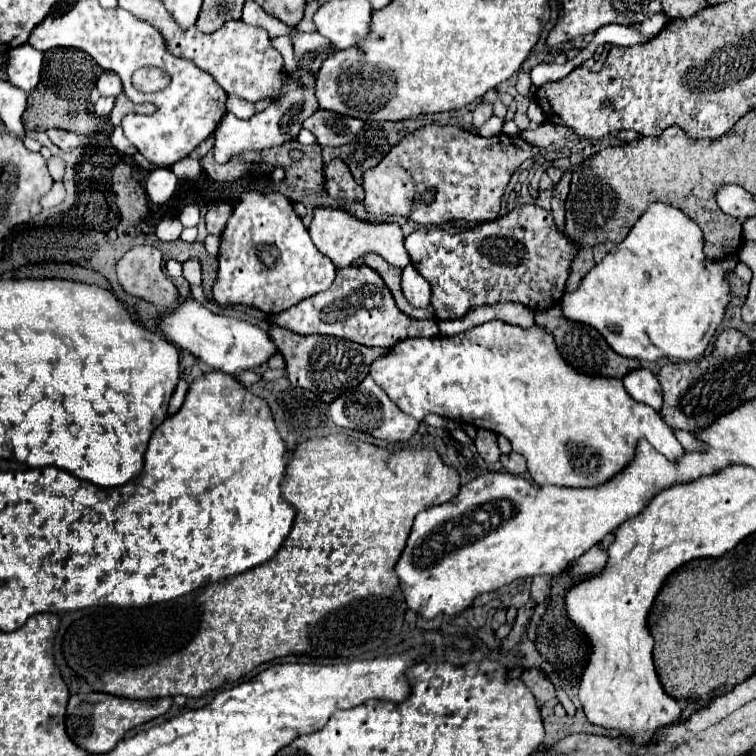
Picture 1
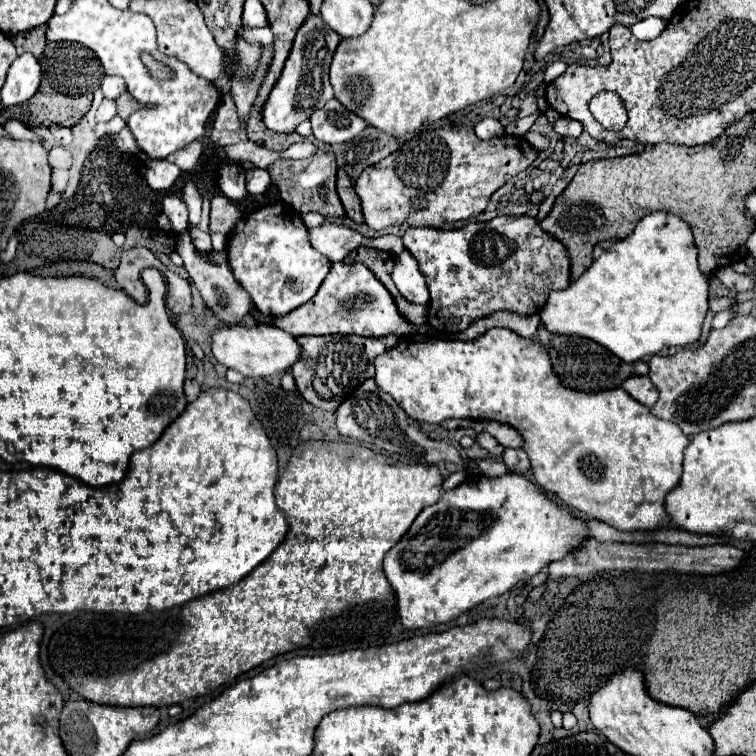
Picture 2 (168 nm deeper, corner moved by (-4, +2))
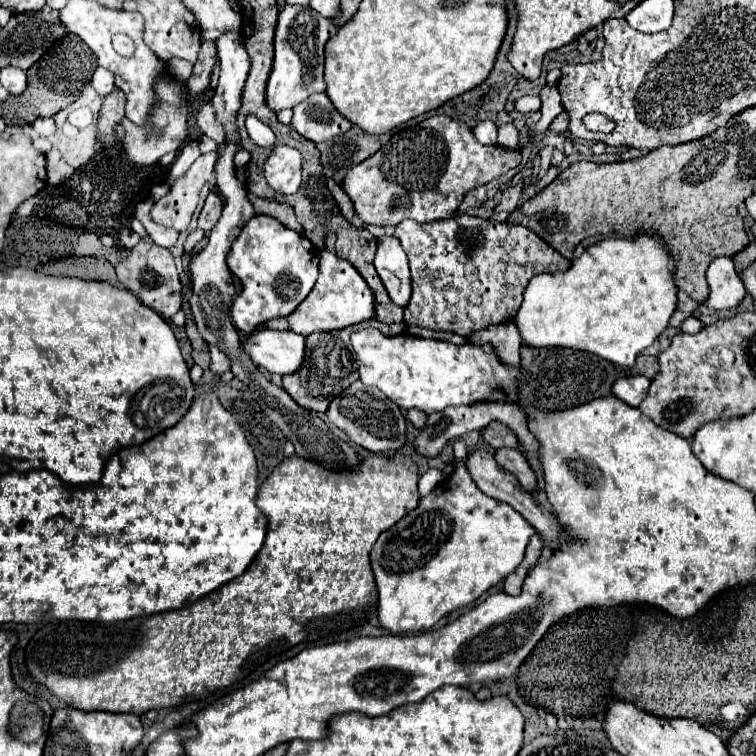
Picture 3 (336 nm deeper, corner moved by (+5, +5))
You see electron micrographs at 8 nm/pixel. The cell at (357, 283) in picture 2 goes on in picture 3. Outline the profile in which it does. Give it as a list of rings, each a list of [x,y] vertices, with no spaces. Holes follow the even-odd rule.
[[[322,251],[320,277],[312,293],[298,305],[298,309],[288,317],[290,329],[300,335],[310,335],[314,331],[334,331],[368,321],[374,317],[374,295],[358,271],[344,259],[336,257],[332,251]]]

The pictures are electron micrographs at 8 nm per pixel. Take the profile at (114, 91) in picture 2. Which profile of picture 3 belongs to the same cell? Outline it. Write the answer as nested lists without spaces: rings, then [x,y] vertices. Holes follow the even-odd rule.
[[[98,67],[92,75],[92,87],[96,89],[98,95],[102,95],[102,97],[108,95],[114,89],[114,75],[108,69]]]

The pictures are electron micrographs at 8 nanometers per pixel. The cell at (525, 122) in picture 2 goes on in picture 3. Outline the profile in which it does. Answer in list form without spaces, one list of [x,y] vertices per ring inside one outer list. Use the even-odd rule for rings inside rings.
[[[506,123],[502,127],[498,127],[498,145],[506,147],[506,149],[520,149],[520,137],[518,131],[512,123]]]

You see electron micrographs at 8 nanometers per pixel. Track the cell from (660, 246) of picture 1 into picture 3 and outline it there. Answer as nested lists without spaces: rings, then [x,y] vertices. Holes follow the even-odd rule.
[[[636,237],[636,239],[604,239],[592,247],[588,247],[576,261],[572,261],[570,269],[566,271],[558,271],[558,273],[544,273],[544,275],[536,275],[532,277],[532,281],[528,281],[526,289],[524,289],[524,299],[522,305],[514,317],[514,323],[520,331],[522,343],[528,347],[566,347],[566,349],[580,349],[580,351],[588,351],[588,353],[596,353],[598,357],[604,357],[606,361],[612,361],[616,365],[622,367],[634,367],[636,357],[652,345],[652,341],[668,327],[670,315],[676,309],[676,285],[672,281],[672,273],[674,273],[674,261],[672,257],[664,251],[662,241],[658,237]]]

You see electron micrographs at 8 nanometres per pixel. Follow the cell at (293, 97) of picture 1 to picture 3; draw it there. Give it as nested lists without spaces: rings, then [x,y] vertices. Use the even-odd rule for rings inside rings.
[[[286,5],[280,11],[276,33],[274,33],[274,65],[266,87],[266,103],[272,111],[292,109],[312,93],[326,89],[324,45],[336,31],[338,29],[334,27],[334,23],[328,21],[326,17],[320,17],[312,7]]]

